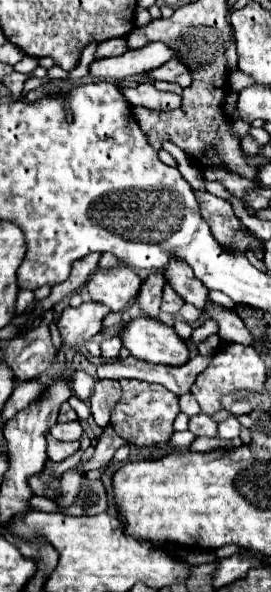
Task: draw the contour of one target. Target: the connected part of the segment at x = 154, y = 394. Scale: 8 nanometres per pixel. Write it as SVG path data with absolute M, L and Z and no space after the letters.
M120 380L120 386L122 386L122 396L116 402L114 410L110 412L110 422L112 422L112 428L116 430L116 434L120 438L124 438L126 442L140 446L140 448L170 440L170 436L174 434L172 424L174 424L176 416L180 414L178 396L170 394L170 390L166 390L164 386L146 384L146 382L138 382L138 380Z

